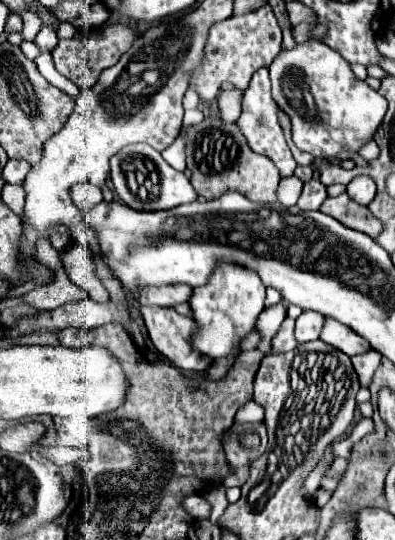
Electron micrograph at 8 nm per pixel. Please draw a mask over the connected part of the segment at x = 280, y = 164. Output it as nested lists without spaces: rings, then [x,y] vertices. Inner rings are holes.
[[[260,68],[254,72],[252,80],[250,80],[250,86],[244,90],[242,94],[242,114],[238,118],[238,126],[242,130],[242,134],[246,136],[248,140],[248,146],[256,152],[256,154],[264,154],[268,156],[276,168],[280,170],[280,176],[286,178],[286,176],[292,176],[294,174],[294,168],[296,168],[296,160],[292,158],[292,152],[284,140],[284,132],[278,124],[278,118],[276,118],[276,102],[272,100],[270,96],[270,76],[268,76],[268,68]]]

